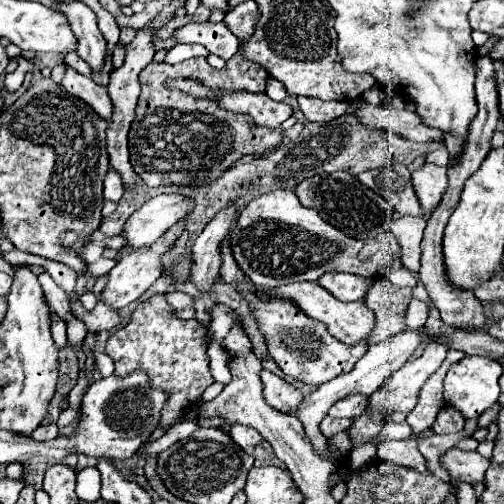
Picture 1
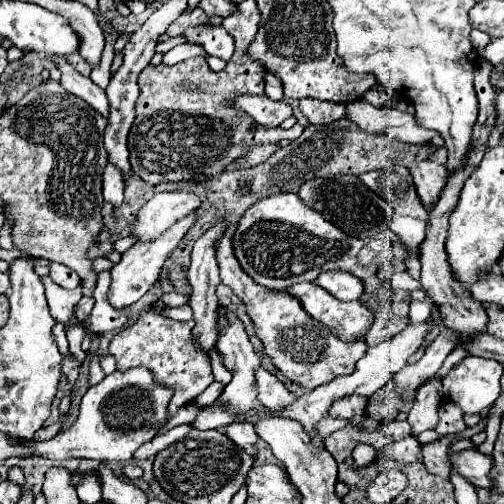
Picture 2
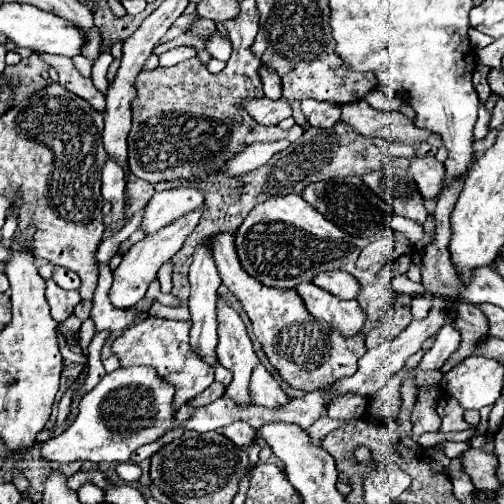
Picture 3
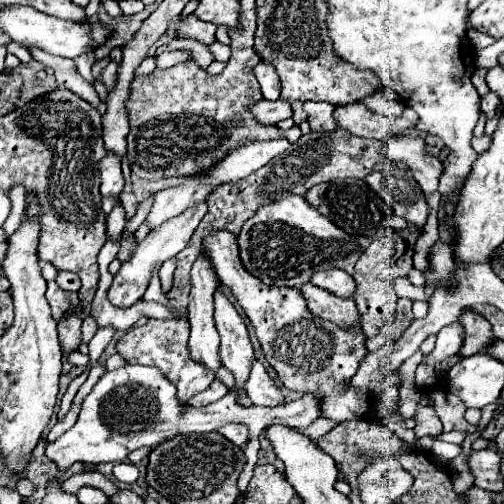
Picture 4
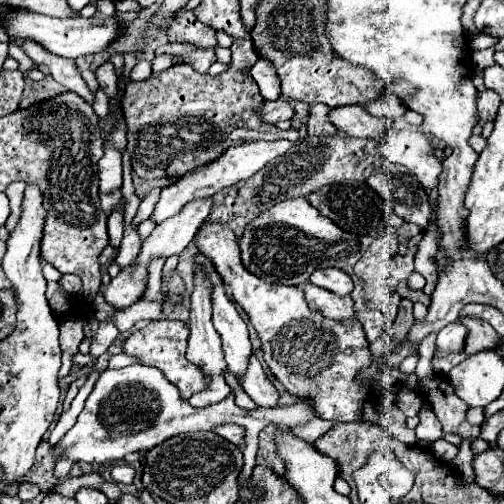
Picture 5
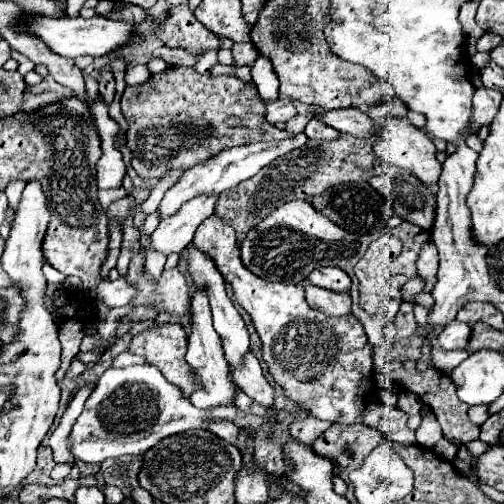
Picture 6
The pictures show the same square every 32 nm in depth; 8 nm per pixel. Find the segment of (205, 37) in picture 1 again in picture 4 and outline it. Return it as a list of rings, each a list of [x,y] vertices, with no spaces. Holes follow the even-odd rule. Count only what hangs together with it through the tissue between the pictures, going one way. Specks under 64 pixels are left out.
[[[214,40],[210,46],[210,52],[214,54],[214,58],[220,62],[228,62],[231,56],[231,49],[228,44],[222,44],[222,42],[218,42],[218,40]]]

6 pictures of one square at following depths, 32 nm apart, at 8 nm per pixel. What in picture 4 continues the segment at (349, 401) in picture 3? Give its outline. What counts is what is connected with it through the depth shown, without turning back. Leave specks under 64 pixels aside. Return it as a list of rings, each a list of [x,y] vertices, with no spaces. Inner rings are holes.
[[[216,230],[202,240],[202,246],[204,252],[212,258],[220,282],[230,288],[230,292],[250,318],[268,364],[276,370],[278,378],[286,384],[286,388],[316,392],[324,400],[324,416],[336,422],[346,422],[368,414],[371,409],[368,396],[358,394],[354,388],[344,388],[344,380],[350,380],[356,374],[358,362],[368,352],[366,336],[362,334],[362,330],[354,328],[352,332],[344,332],[336,324],[316,318],[306,308],[306,300],[298,288],[266,286],[256,276],[248,274],[238,258],[236,236],[232,232]]]

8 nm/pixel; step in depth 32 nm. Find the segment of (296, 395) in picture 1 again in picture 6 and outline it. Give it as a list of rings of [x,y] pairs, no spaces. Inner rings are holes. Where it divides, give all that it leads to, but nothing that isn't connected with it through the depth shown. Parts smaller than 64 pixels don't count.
[[[248,354],[244,358],[244,368],[232,372],[234,382],[242,388],[244,394],[248,394],[254,402],[272,408],[274,406],[274,388],[264,378],[264,372],[260,368],[260,362],[254,354]]]

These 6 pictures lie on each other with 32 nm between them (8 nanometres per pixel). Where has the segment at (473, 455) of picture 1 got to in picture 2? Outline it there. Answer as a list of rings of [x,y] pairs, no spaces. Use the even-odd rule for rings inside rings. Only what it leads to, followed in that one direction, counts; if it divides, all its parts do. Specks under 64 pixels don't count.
[[[462,450],[462,452],[450,452],[448,462],[454,472],[458,472],[462,478],[466,478],[474,486],[490,488],[488,470],[492,468],[492,456],[484,456],[478,450]]]

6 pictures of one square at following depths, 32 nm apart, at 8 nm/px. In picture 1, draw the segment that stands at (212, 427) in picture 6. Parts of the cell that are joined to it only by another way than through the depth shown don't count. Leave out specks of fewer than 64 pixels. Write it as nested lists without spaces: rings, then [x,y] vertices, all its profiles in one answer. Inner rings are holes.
[[[234,424],[232,430],[230,430],[230,436],[232,440],[246,452],[250,452],[252,448],[256,448],[258,444],[264,442],[264,438],[250,426],[242,426],[242,424]]]

